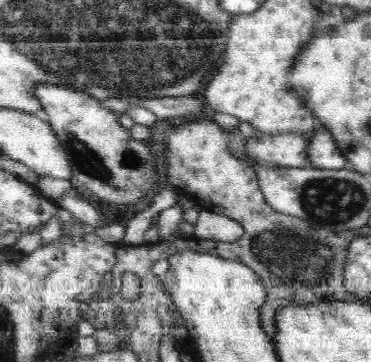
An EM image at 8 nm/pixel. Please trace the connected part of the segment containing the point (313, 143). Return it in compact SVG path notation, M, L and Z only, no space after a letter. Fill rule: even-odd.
M328 131L310 135L307 145L307 155L310 156L310 166L316 169L344 169L350 167L348 160L339 152Z

